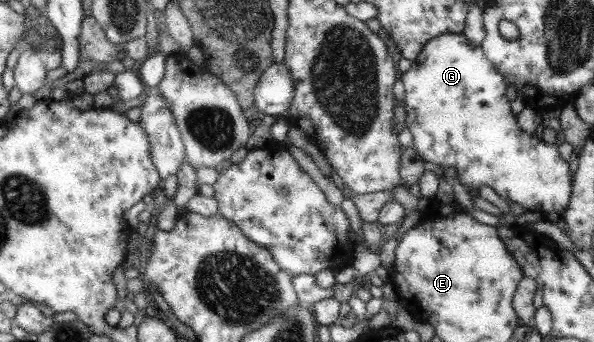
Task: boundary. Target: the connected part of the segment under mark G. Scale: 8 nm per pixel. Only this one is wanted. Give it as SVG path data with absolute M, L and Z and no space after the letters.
M464 33L436 36L400 79L405 88L406 125L413 137L411 149L418 157L440 166L441 171L453 167L469 193L478 191L480 185L488 185L507 203L514 201L526 211L541 211L545 216L565 211L573 190L570 165L562 159L558 147L534 139L534 134L526 135L518 125L506 99L504 75L483 52L481 44L472 42Z

